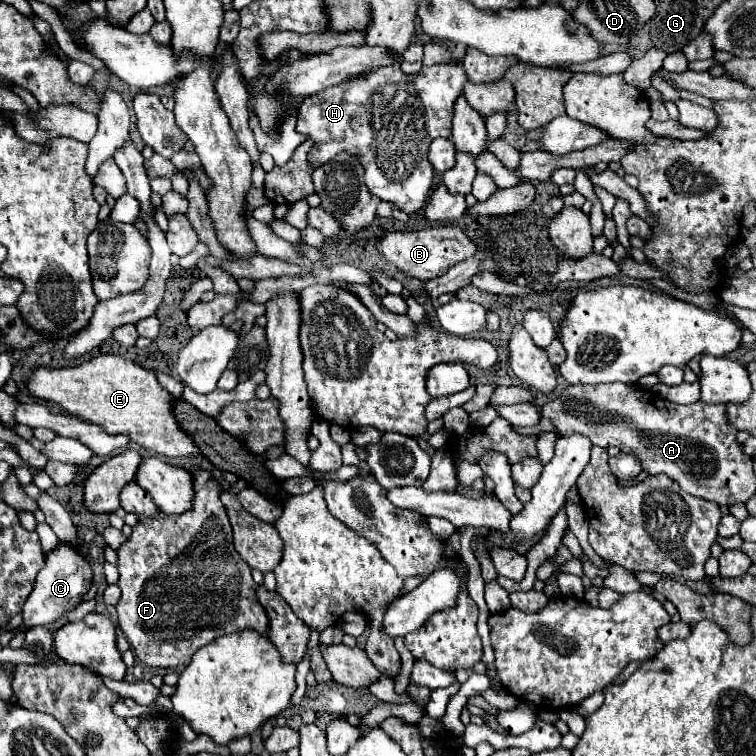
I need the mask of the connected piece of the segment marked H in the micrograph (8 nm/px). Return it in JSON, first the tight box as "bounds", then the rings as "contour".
{"bounds":[297,60,467,214],"contour":[[[461,60],[423,66],[415,76],[403,74],[399,64],[383,66],[367,78],[349,80],[305,98],[299,106],[297,132],[315,142],[309,158],[313,166],[329,162],[341,150],[359,154],[371,194],[395,202],[411,214],[425,204],[431,190],[433,170],[427,162],[429,144],[439,136],[451,136],[453,102],[465,84],[467,76]]]}

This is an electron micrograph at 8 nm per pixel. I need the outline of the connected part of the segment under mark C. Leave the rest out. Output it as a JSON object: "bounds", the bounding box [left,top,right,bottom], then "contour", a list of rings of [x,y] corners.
{"bounds":[23,544,93,626],"contour":[[[59,544],[53,552],[49,552],[45,556],[45,568],[37,574],[33,592],[29,594],[29,598],[23,606],[23,622],[27,626],[49,624],[49,622],[57,620],[63,612],[73,610],[81,602],[81,596],[91,588],[91,578],[93,578],[91,566],[81,556],[81,552]]]}

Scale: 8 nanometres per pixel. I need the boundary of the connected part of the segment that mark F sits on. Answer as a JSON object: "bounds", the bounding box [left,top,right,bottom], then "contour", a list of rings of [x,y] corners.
{"bounds":[117,470,267,668],"contour":[[[193,470],[193,508],[183,514],[159,512],[153,518],[141,516],[133,526],[131,536],[117,550],[117,568],[121,600],[117,604],[119,628],[129,640],[139,662],[153,668],[177,668],[187,666],[195,650],[207,642],[237,632],[241,628],[253,628],[259,634],[267,634],[267,614],[255,596],[257,584],[253,582],[247,562],[241,560],[233,548],[233,536],[229,518],[219,500],[223,484],[207,470]]]}

